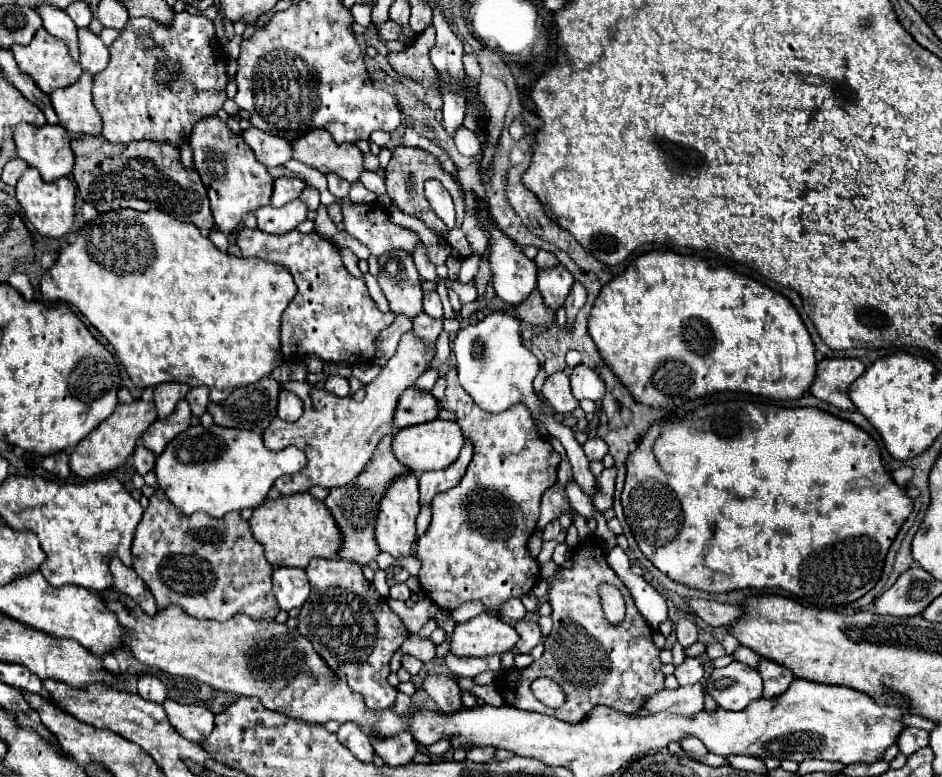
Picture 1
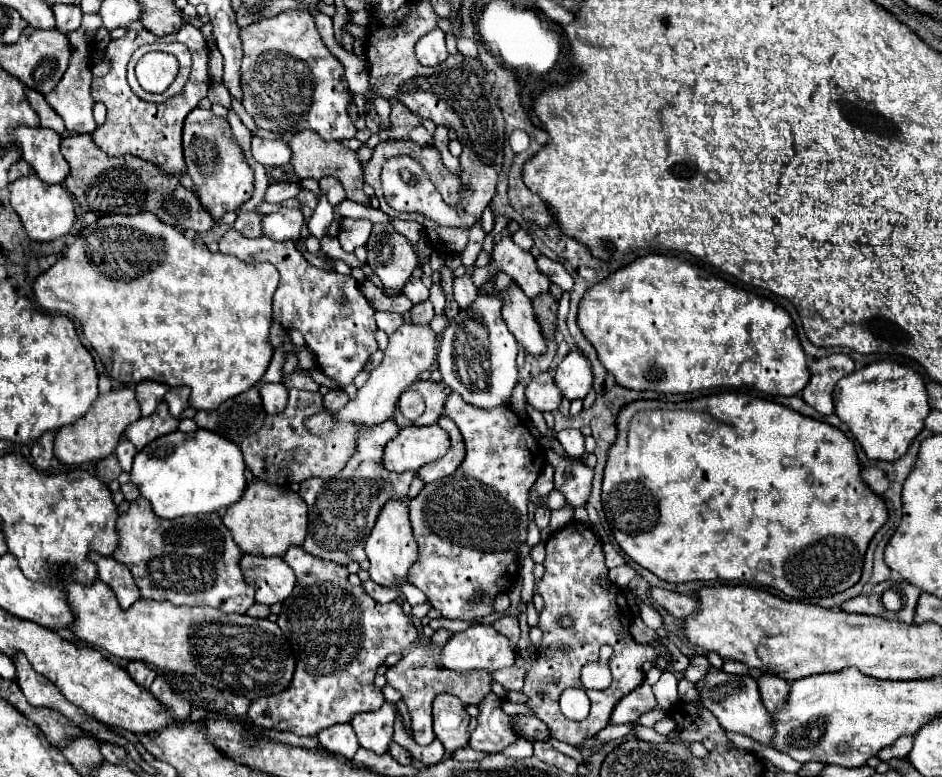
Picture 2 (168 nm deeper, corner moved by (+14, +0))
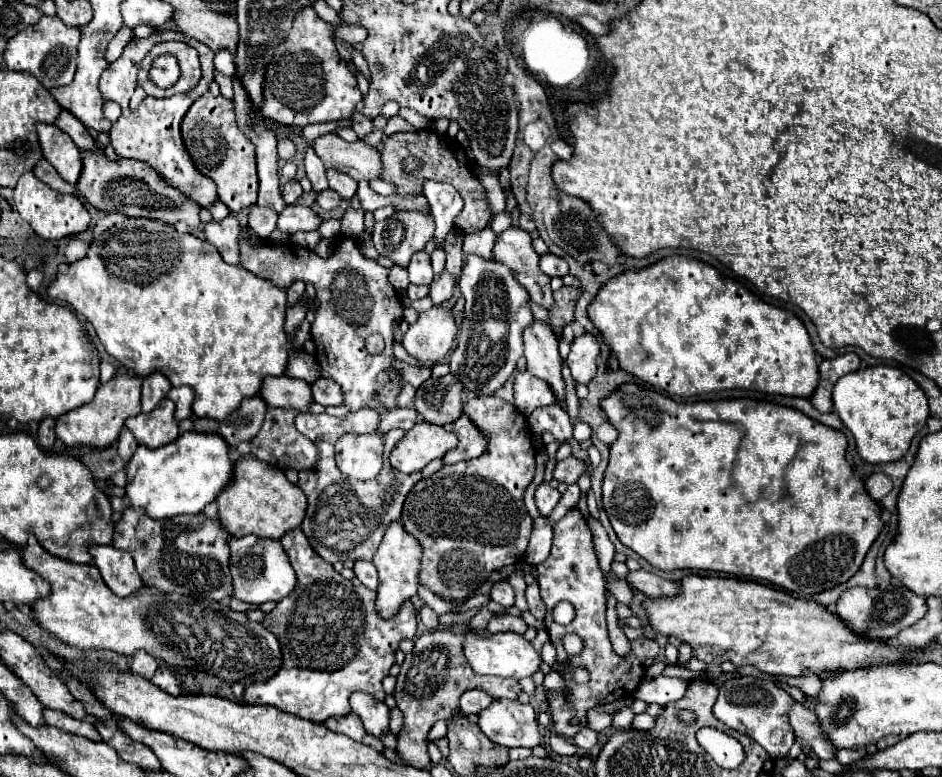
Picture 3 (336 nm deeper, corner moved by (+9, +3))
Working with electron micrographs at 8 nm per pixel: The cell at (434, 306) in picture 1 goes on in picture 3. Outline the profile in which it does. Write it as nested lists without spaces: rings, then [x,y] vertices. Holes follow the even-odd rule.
[[[416,251],[408,263],[408,273],[410,273],[410,283],[414,285],[430,285],[434,279],[432,265],[430,265],[430,255],[426,251]]]

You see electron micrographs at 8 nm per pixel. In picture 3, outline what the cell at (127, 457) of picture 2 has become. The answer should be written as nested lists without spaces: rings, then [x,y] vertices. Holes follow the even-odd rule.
[[[124,427],[122,433],[120,433],[120,437],[118,437],[118,455],[120,455],[124,461],[130,461],[130,457],[132,457],[134,451],[136,451],[136,447],[138,447],[138,441],[136,441],[134,435]]]

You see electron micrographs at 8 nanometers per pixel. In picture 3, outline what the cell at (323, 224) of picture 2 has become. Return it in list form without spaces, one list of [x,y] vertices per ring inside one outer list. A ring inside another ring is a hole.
[[[312,147],[306,149],[304,158],[306,177],[312,184],[312,190],[320,192],[329,188],[326,169]]]

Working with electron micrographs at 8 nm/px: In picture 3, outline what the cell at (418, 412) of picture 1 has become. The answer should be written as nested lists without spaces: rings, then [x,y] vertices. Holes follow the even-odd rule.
[[[450,373],[446,377],[430,377],[424,381],[414,401],[414,409],[422,415],[422,419],[436,425],[454,423],[462,415],[462,405],[464,387]]]

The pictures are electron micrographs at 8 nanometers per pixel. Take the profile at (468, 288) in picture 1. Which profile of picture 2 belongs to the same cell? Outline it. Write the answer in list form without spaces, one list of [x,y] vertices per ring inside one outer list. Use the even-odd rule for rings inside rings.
[[[503,236],[495,244],[491,266],[475,268],[471,274],[471,280],[477,288],[481,288],[481,284],[485,280],[493,278],[497,270],[507,272],[529,298],[535,298],[543,292],[549,292],[551,280],[543,272],[539,272],[537,262],[529,252],[525,252],[517,244],[513,244],[511,236]]]

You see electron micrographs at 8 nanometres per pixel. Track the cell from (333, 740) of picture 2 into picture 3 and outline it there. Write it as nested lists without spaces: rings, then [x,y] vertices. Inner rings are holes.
[[[346,715],[346,719],[326,719],[324,723],[330,731],[336,731],[336,733],[342,733],[350,739],[356,739],[356,741],[362,741],[362,737],[366,735],[364,733],[364,727],[362,727],[362,721],[358,719],[358,715]]]

